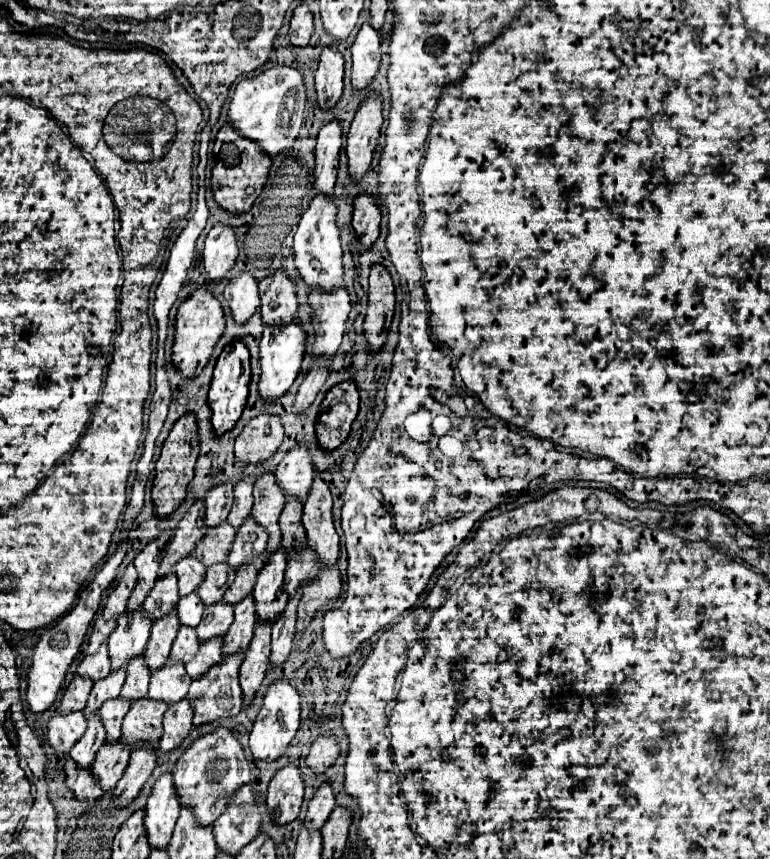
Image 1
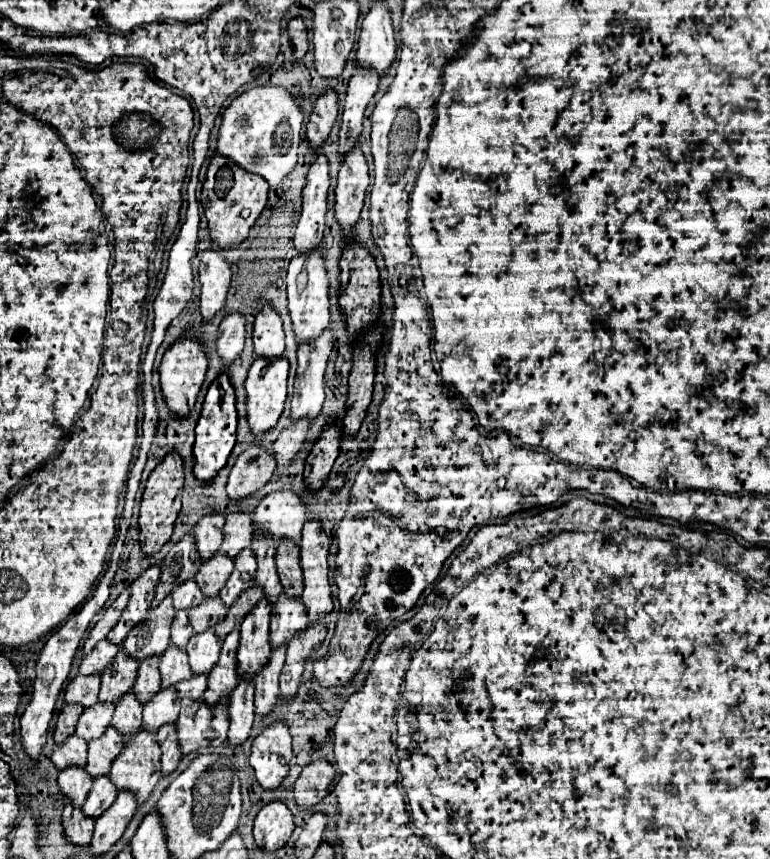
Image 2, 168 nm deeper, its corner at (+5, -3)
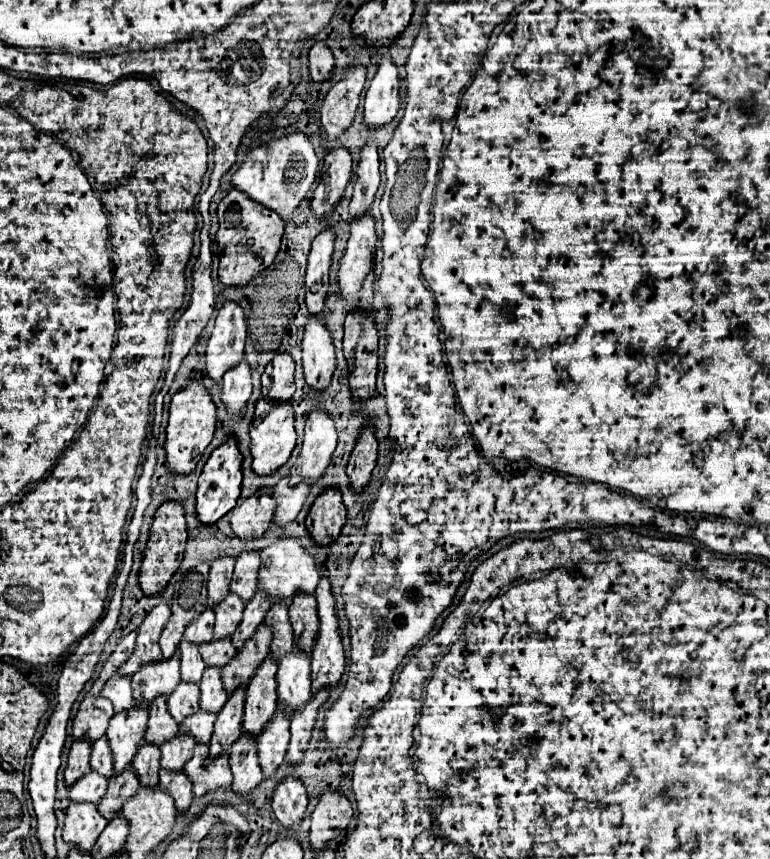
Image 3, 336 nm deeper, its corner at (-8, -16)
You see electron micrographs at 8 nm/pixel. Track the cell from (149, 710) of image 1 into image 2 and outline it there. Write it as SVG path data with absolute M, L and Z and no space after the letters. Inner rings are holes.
M140 729L124 743L124 749L114 759L110 777L118 789L130 789L142 805L160 779L160 747L156 731Z

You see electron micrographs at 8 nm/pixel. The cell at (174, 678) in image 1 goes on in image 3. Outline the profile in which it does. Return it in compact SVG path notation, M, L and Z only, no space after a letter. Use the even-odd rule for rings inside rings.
M175 736L175 740L169 740L161 748L161 768L171 772L181 772L185 762L191 760L195 748L195 740L191 736Z

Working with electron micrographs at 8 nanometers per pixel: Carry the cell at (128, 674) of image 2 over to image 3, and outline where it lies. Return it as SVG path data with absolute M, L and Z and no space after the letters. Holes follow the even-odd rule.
M131 708L131 712L121 712L111 718L107 728L107 740L113 750L115 774L125 772L133 756L137 754L147 728L147 708Z

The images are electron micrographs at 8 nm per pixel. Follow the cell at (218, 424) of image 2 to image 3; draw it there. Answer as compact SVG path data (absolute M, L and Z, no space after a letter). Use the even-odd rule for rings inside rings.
M229 438L223 446L219 446L211 458L207 460L197 486L197 504L195 514L201 524L215 524L219 518L223 518L235 504L241 492L241 452L237 448L235 438Z

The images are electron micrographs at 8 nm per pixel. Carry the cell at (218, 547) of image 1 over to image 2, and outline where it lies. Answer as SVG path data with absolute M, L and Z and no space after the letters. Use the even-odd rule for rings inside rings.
M218 551L214 557L202 561L194 579L204 595L218 595L232 573L232 567L232 559L224 551Z

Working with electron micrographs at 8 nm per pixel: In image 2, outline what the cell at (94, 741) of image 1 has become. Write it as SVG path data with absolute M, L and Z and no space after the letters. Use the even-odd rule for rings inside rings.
M66 767L60 775L58 775L58 785L60 785L60 791L72 799L72 803L76 807L82 807L82 803L86 801L86 795L92 787L92 777L88 775L86 767Z

